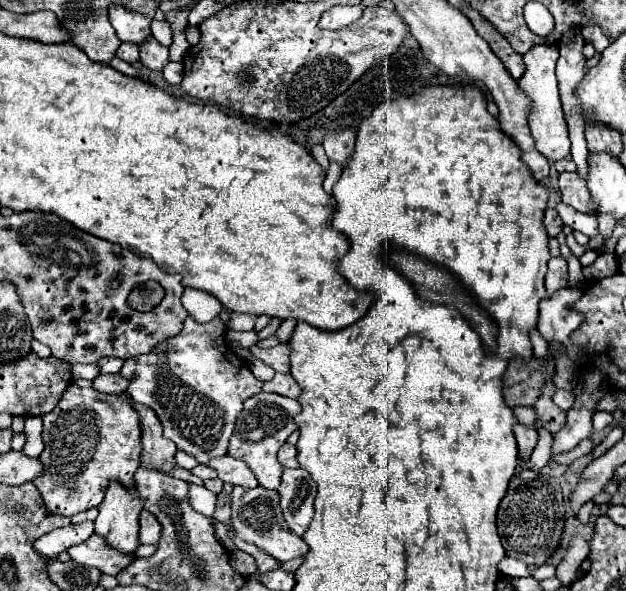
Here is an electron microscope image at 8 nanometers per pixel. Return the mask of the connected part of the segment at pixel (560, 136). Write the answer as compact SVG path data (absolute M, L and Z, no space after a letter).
M539 44L533 46L525 56L525 74L517 80L517 86L521 92L525 92L531 100L529 108L529 128L535 138L537 150L553 164L561 158L565 158L571 152L571 140L567 134L567 122L563 118L561 102L559 102L559 88L557 88L557 78L555 78L555 62L559 58L557 44Z

